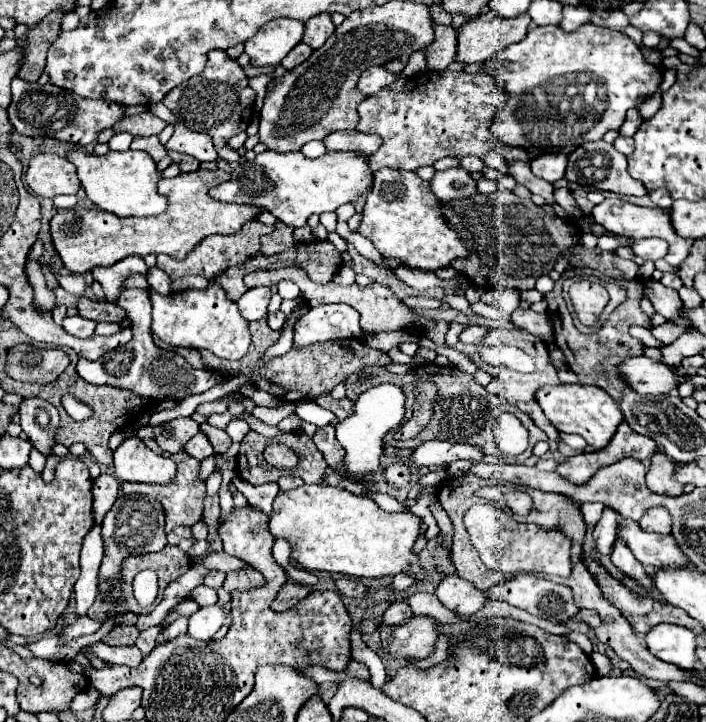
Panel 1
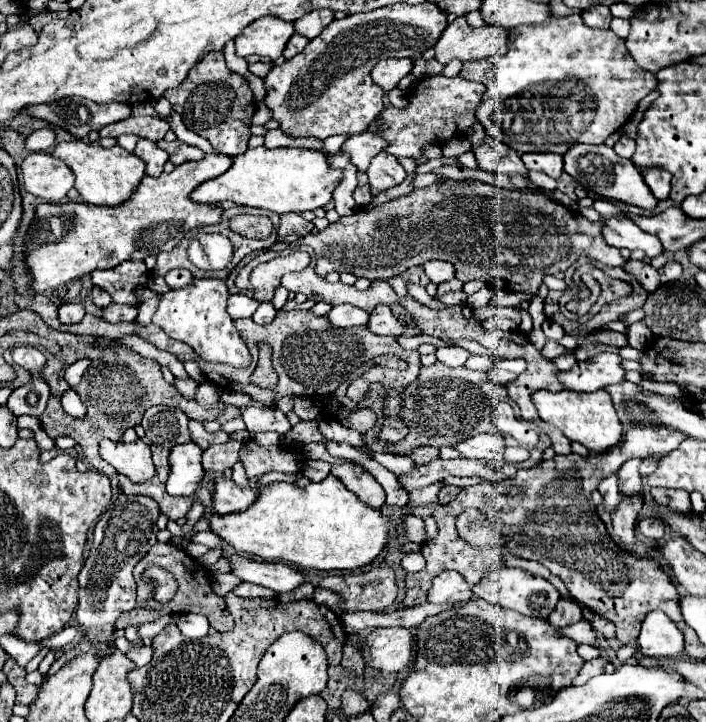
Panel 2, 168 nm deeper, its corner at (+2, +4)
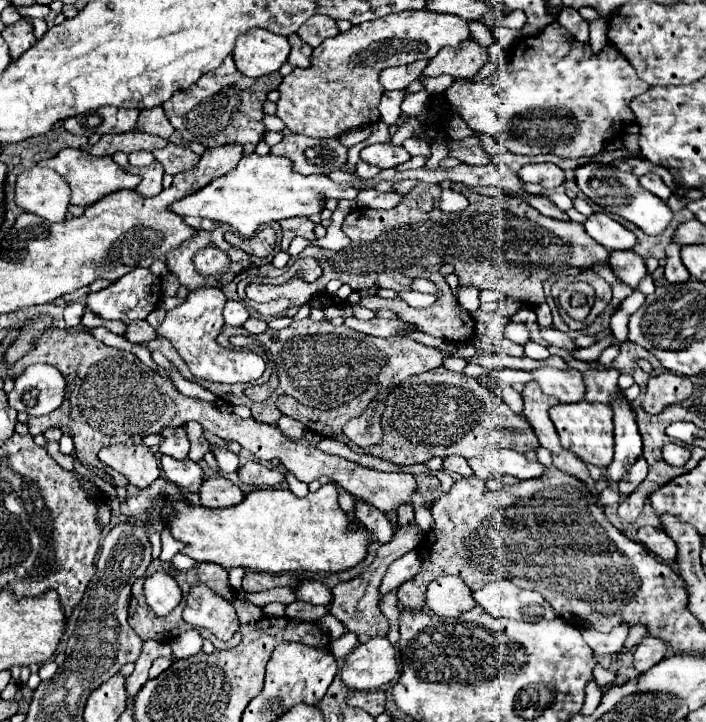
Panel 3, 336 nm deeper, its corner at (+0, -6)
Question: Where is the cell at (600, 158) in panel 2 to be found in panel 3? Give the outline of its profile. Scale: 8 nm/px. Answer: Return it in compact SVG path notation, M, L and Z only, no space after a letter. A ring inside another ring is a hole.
M588 162L588 164L578 166L576 168L576 184L590 200L594 200L606 212L630 220L632 224L636 224L638 228L642 228L650 236L660 234L666 228L666 224L672 220L672 212L666 206L666 202L662 202L658 196L652 196L648 190L640 188L638 178L634 174L622 172L612 164Z

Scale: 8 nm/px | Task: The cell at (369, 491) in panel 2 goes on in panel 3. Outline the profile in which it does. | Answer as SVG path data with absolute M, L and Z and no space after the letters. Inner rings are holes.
M356 500L356 504L354 504L354 518L360 520L360 524L366 526L372 532L372 536L376 540L380 540L382 544L392 540L394 528L392 528L390 520L386 518L386 514L380 512L378 508L372 508L370 504L364 504L362 500Z

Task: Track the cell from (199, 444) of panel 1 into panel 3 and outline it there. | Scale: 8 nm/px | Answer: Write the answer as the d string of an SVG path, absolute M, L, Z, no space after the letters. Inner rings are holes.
M162 456L160 464L162 464L164 478L168 478L170 482L178 484L180 488L184 488L188 492L198 492L200 490L200 484L204 480L204 470L200 468L200 464L196 464L188 458L172 460L170 456Z

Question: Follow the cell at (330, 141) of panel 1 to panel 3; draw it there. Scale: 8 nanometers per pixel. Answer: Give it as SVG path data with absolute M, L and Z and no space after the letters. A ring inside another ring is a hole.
M370 144L360 152L360 158L378 168L394 168L396 164L406 162L410 158L410 154L404 150L404 146Z

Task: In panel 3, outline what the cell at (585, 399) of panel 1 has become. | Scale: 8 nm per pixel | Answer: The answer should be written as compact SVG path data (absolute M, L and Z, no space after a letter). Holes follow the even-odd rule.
M586 400L576 402L576 404L556 404L550 408L550 420L556 426L562 446L572 450L582 462L594 464L594 466L608 466L612 462L614 412L608 404L590 404Z

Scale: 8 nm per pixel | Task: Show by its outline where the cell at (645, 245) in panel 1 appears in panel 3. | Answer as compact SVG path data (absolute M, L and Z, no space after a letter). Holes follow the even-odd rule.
M596 212L592 214L586 222L584 228L586 232L602 246L606 246L610 252L614 250L632 250L638 242L636 234L630 232L626 226L620 226L620 222L616 222L614 218L610 218L608 214Z

